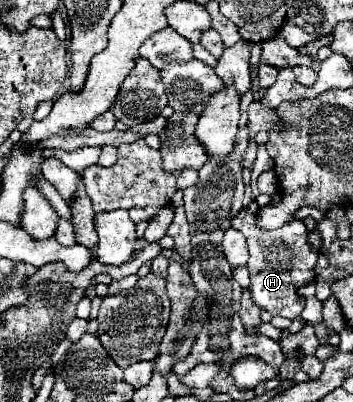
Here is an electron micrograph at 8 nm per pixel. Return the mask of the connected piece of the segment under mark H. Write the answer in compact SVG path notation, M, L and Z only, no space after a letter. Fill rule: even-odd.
M246 208L238 212L232 220L232 228L242 232L248 242L250 260L246 264L250 272L250 296L252 300L268 310L272 316L284 316L288 320L300 318L304 308L304 296L298 294L298 288L316 280L314 266L318 262L318 254L308 244L308 232L302 220L290 220L282 228L266 230L258 226L258 216L248 212Z

